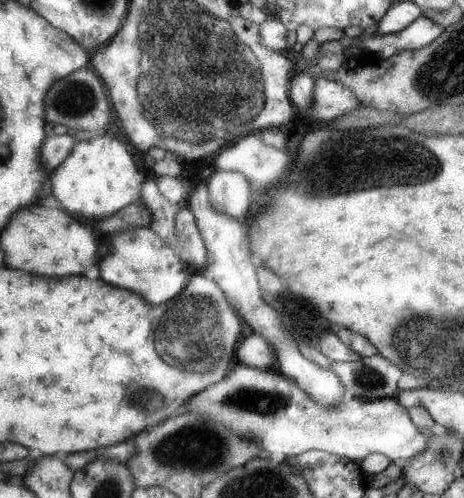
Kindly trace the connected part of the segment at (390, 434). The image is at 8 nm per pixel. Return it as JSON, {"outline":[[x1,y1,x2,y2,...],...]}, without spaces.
{"outline":[[236,364,228,380,204,390,192,400,192,404,188,404,188,408,184,408,184,412,204,412,212,418,220,418,240,436,260,440,272,457,280,459,318,449,359,464,372,453,382,453,401,463,422,455,429,445,427,436,420,432,420,427,410,419,408,410,396,396,366,400,349,399,344,394,338,403,326,407,302,392,291,377,244,364]]}

